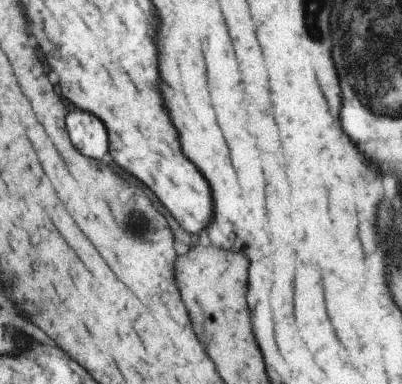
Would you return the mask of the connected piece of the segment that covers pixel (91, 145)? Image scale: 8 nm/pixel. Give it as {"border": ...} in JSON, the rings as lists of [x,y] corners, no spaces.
{"border":[[[74,110],[68,114],[68,130],[84,154],[96,160],[104,160],[110,150],[110,134],[98,116],[84,110]]]}

